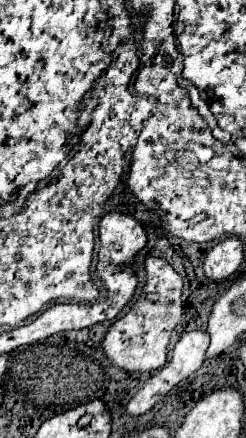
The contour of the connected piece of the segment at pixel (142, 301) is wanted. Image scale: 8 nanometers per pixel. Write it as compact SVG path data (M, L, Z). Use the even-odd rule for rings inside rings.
M146 257L144 269L146 285L142 289L142 295L122 319L110 325L100 343L106 359L132 375L152 373L166 363L170 333L182 317L182 277L164 259L158 257Z

